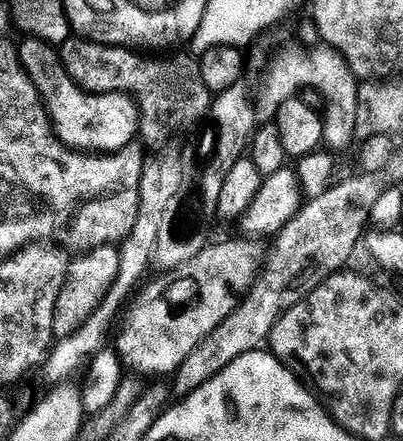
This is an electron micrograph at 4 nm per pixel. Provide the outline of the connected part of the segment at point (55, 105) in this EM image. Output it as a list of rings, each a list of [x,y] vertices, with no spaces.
[[[29,37],[21,40],[20,61],[42,98],[58,139],[83,153],[113,153],[135,142],[140,135],[140,108],[126,93],[94,95],[74,82],[64,69],[61,54],[51,44]]]

